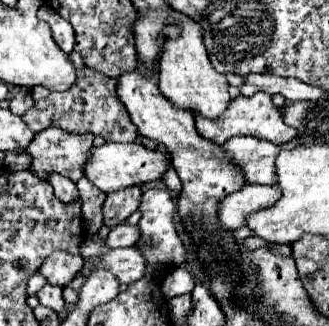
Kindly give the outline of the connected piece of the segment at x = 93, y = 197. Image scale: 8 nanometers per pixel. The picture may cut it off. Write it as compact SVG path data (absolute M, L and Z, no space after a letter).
M82 177L76 185L78 185L80 201L84 207L84 227L88 235L94 235L102 227L102 203L106 195L98 187L92 187L92 183L88 183L86 177Z

